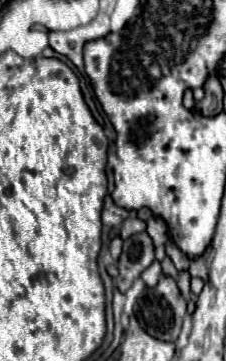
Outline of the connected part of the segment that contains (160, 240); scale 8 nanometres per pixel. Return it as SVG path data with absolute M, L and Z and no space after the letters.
M153 216L147 220L147 234L153 236L153 242L155 242L155 258L161 262L165 258L165 252L163 252L163 244L167 240L167 226L161 218Z

